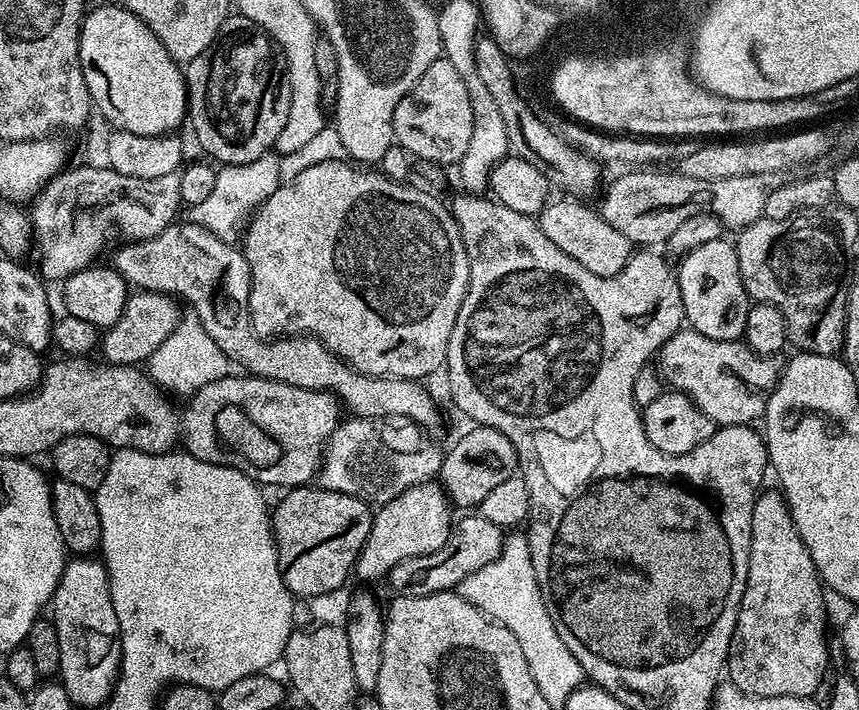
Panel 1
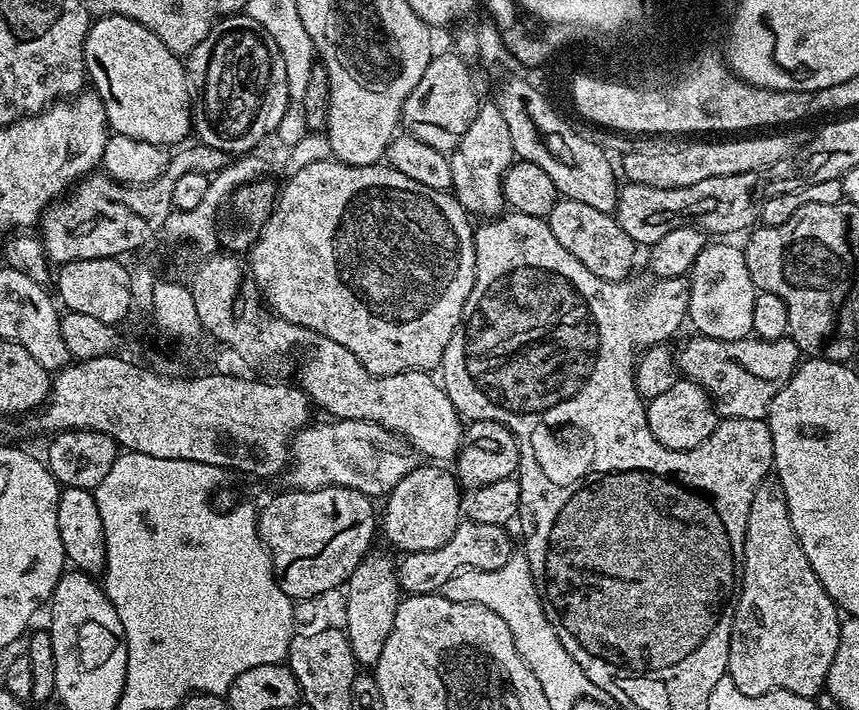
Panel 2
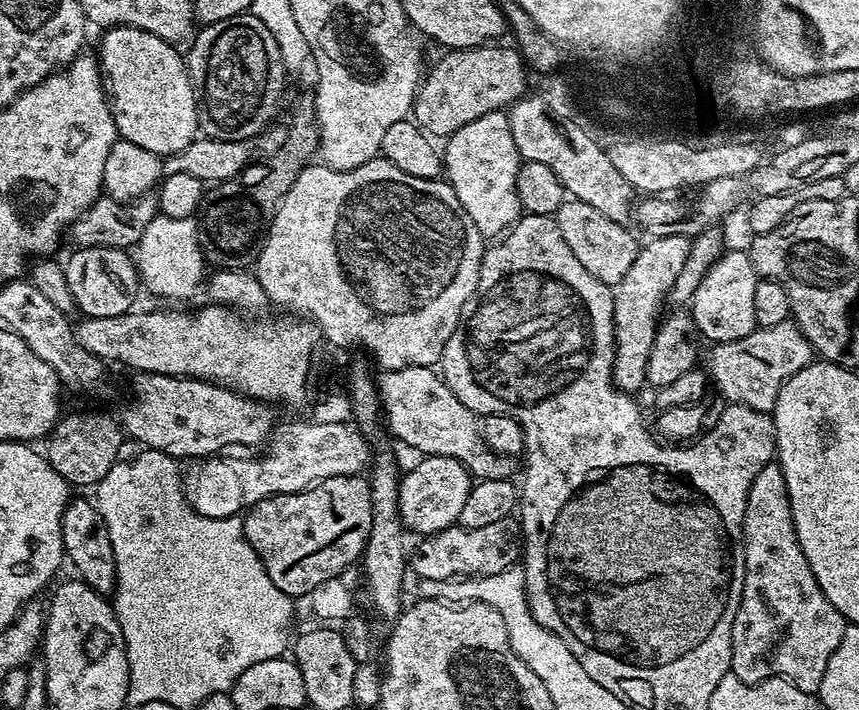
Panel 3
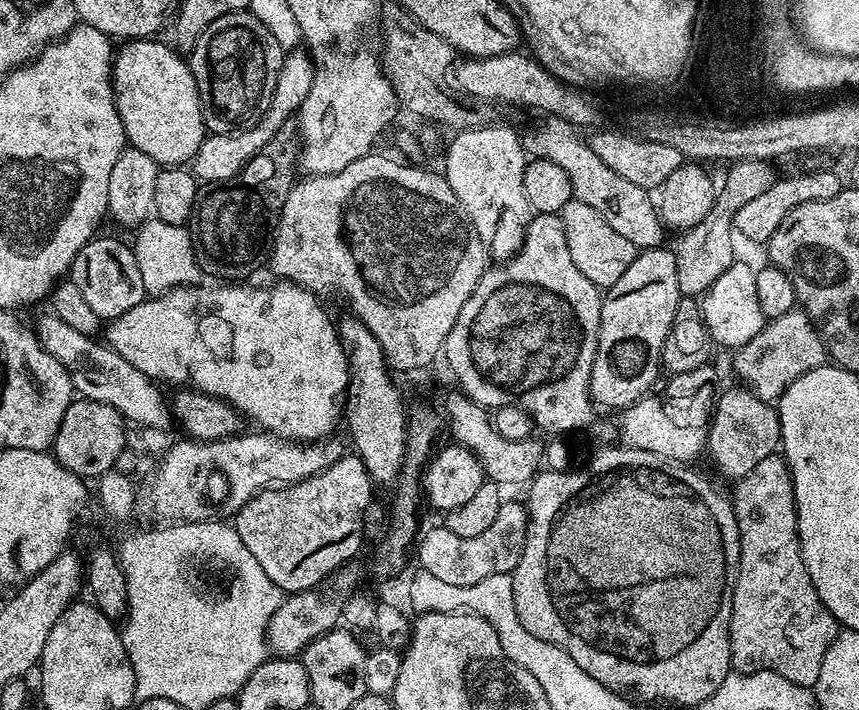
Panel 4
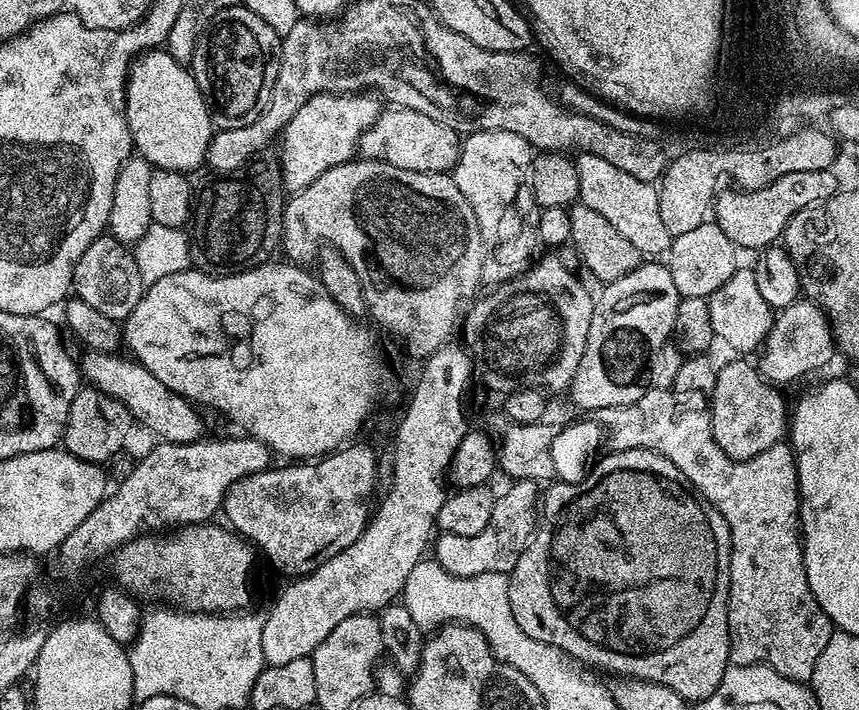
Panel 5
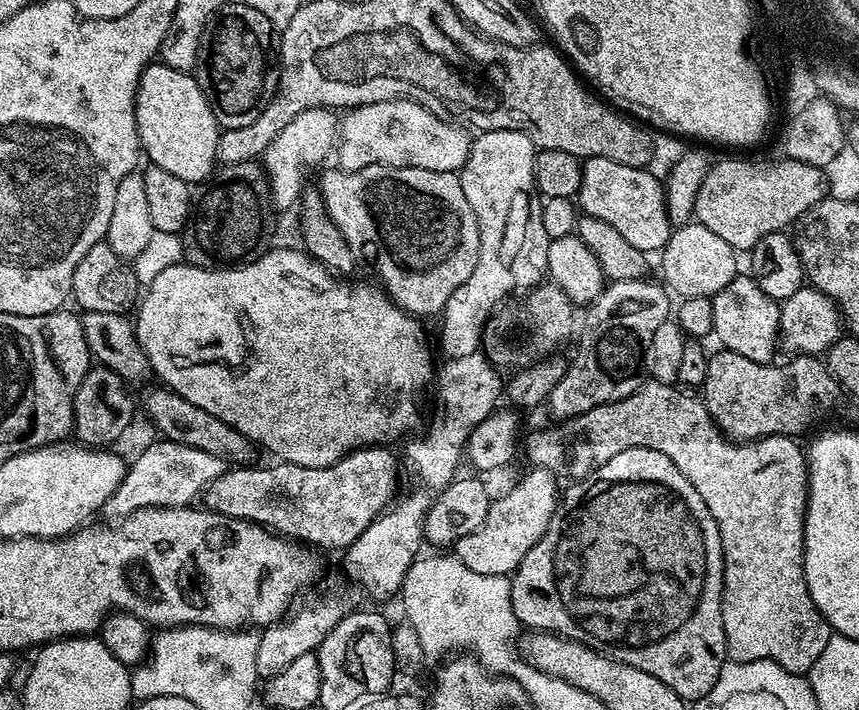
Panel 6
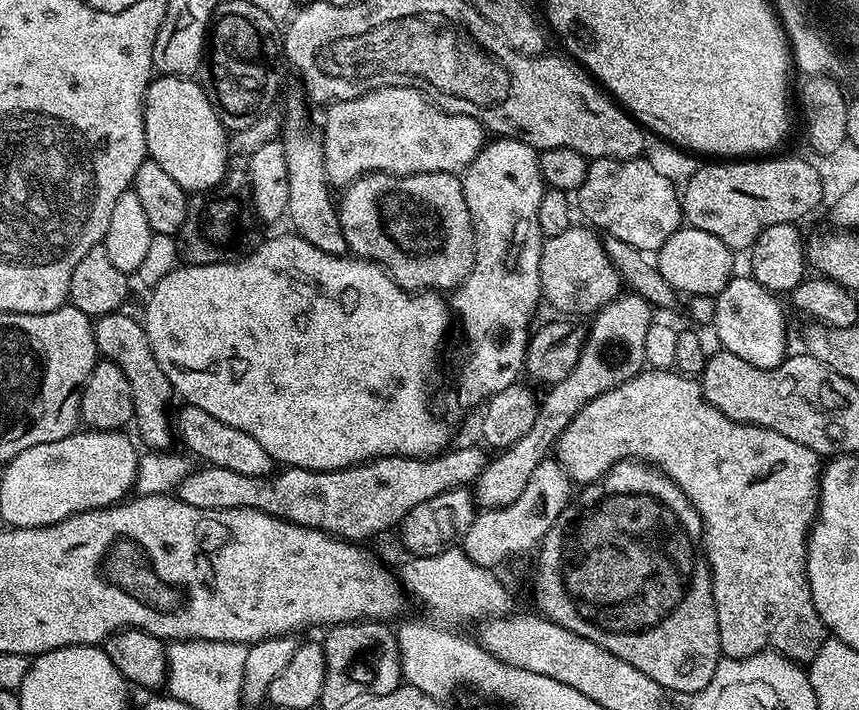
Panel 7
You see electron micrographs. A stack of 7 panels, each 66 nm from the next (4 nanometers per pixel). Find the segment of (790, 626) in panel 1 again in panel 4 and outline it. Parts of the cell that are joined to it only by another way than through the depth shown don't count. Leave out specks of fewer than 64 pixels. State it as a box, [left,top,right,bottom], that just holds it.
[730,454,838,689]

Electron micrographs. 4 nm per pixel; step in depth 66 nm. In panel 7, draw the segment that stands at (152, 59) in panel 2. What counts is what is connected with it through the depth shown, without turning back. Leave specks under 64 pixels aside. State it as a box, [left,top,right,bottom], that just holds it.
[144,75,229,194]

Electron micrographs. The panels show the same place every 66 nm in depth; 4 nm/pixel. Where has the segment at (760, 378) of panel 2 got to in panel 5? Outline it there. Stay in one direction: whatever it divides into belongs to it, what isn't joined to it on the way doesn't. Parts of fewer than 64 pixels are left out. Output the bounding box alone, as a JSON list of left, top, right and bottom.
[758,298,834,386]

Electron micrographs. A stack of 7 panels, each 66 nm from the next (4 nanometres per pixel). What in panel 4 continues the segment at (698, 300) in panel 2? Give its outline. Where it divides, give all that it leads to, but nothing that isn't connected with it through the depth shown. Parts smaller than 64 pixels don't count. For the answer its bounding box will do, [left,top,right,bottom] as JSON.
[699,262,766,350]

